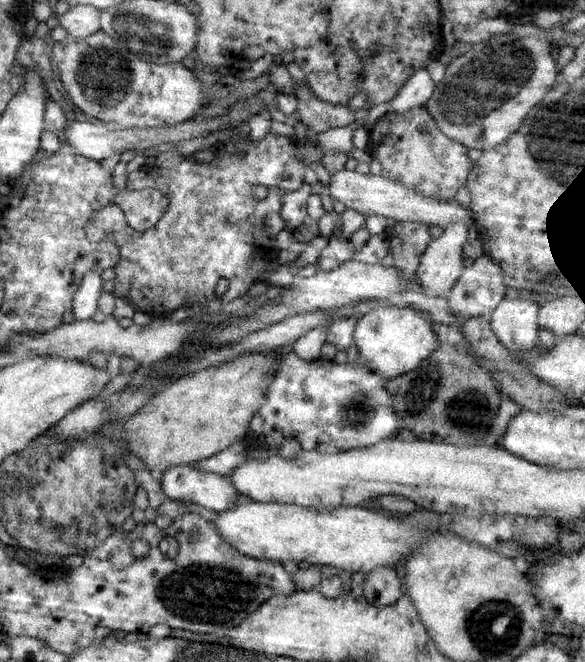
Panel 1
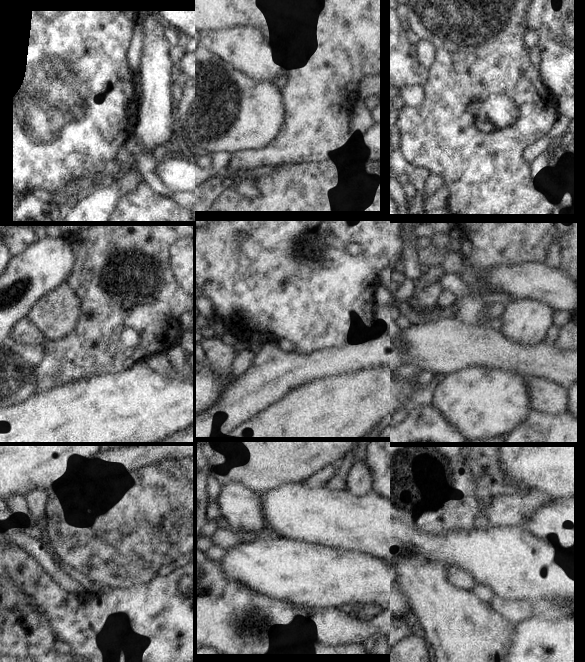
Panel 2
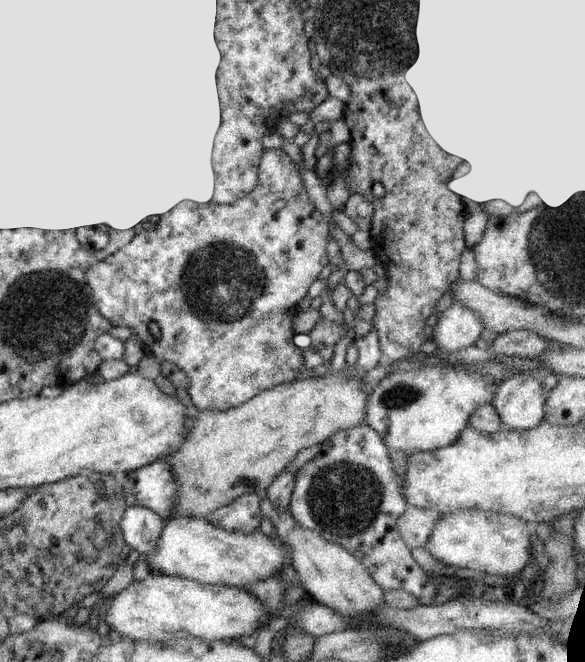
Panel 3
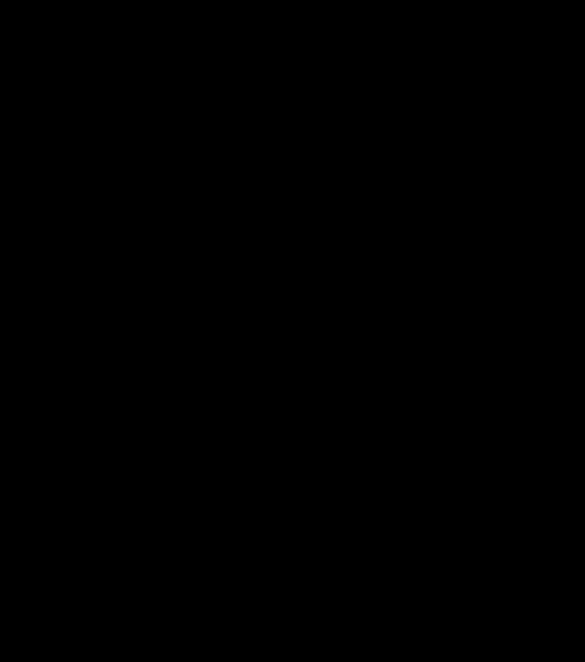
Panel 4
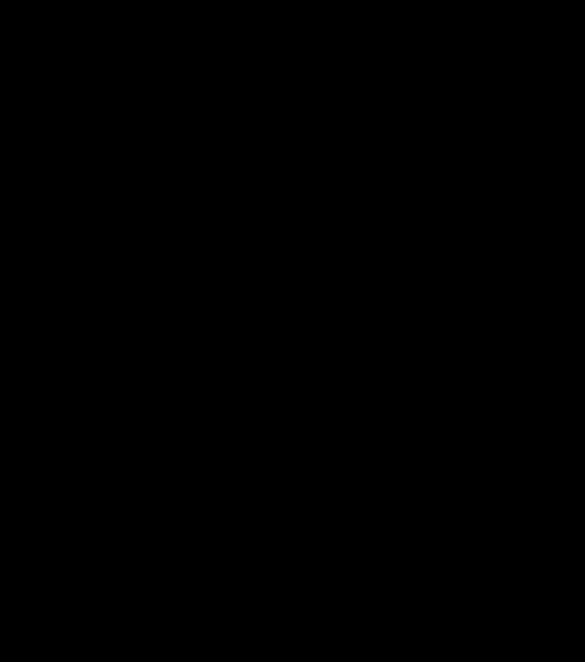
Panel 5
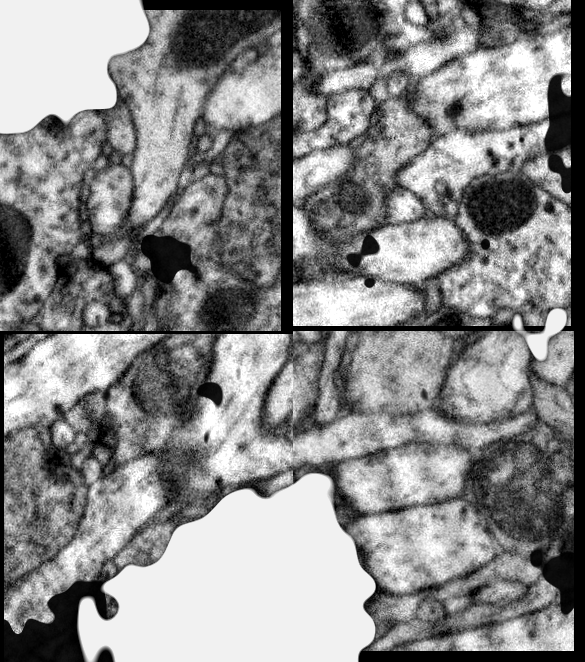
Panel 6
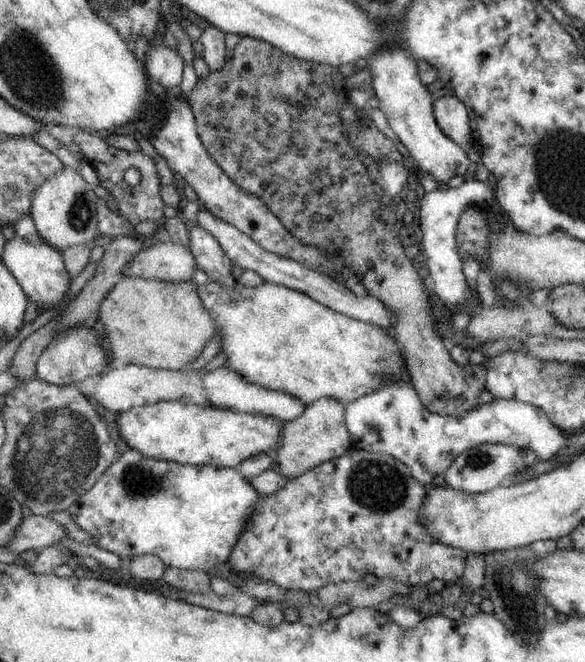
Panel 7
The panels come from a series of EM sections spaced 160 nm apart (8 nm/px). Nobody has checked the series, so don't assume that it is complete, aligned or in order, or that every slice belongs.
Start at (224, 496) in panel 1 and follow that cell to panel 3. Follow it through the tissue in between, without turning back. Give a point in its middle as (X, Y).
(140, 528)

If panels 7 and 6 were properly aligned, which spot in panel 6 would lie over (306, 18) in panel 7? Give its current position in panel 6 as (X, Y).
(246, 89)

